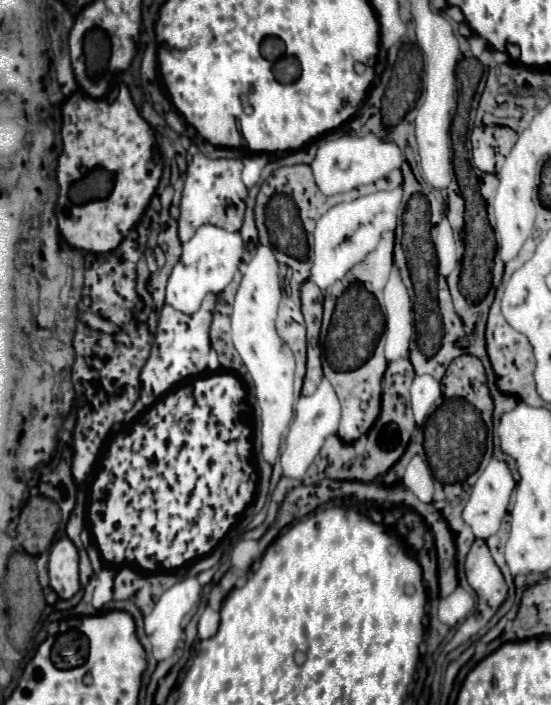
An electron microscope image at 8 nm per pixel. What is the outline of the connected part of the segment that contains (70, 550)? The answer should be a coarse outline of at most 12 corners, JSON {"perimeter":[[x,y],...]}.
{"perimeter":[[68,540],[50,550],[50,586],[60,600],[78,590],[78,550]]}

